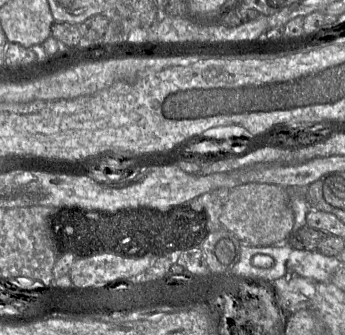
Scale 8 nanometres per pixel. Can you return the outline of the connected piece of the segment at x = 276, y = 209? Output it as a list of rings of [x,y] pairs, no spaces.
[[[246,183],[230,189],[221,208],[222,227],[240,242],[252,246],[270,246],[286,242],[294,225],[294,213],[289,206],[289,191],[268,183]]]

